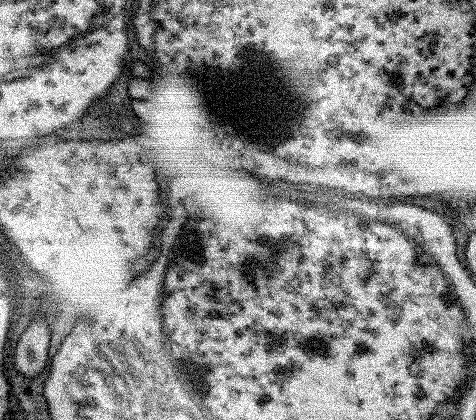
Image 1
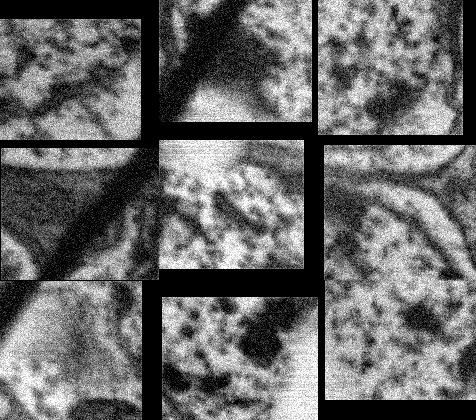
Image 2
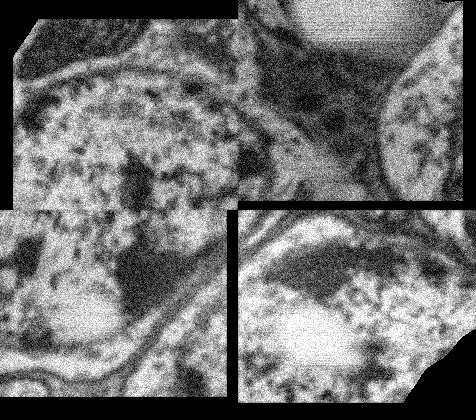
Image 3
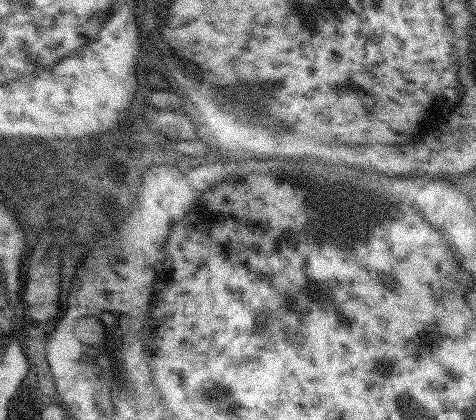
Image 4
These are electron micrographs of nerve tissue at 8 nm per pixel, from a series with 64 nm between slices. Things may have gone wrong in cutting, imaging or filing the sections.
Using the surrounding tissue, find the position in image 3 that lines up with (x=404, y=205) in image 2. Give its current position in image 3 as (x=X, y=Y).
(x=118, y=336)

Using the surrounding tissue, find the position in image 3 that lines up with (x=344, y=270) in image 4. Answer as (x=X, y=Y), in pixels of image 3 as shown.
(x=110, y=237)

